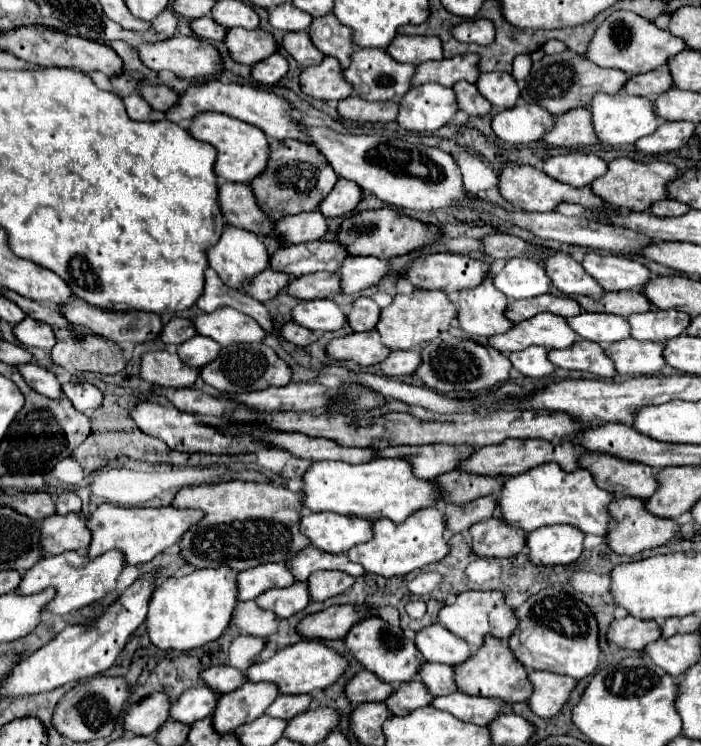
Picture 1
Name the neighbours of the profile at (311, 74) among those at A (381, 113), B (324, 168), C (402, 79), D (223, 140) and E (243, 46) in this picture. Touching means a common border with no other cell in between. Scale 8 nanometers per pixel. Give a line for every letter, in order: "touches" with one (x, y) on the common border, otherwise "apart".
A: touches (345, 97)
B: apart
C: touches (348, 81)
D: apart
E: apart

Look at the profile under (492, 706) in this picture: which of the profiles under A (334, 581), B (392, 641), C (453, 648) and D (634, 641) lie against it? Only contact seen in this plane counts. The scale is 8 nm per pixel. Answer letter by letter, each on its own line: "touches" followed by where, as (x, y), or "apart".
A: apart
B: apart
C: apart
D: apart

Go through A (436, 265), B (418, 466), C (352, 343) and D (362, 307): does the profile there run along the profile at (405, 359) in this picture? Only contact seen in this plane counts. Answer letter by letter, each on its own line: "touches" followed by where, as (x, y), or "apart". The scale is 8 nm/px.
A: apart
B: apart
C: touches (385, 359)
D: apart

